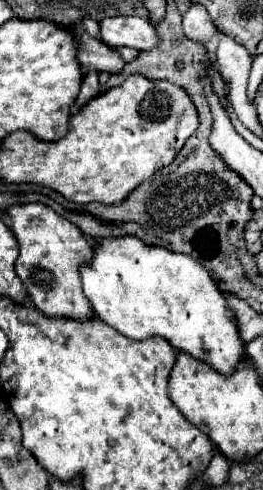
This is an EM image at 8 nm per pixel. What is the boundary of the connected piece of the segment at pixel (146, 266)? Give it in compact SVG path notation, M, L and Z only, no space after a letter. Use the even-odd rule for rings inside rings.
M135 235L101 237L89 261L79 265L83 293L95 315L129 339L161 335L175 349L209 363L219 373L233 373L245 355L225 297L195 259L159 245L145 245Z

